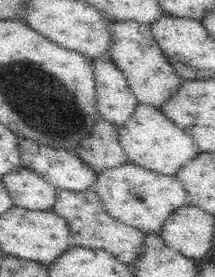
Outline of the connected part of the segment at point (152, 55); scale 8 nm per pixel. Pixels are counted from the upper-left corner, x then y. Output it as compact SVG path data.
M134 20L127 22L109 22L111 29L111 48L109 55L111 60L123 71L129 87L135 93L140 104L146 104L153 108L163 108L163 104L177 96L179 86L183 81L179 73L173 69L167 55L159 47L155 35L151 32L151 27L146 24L139 24Z

